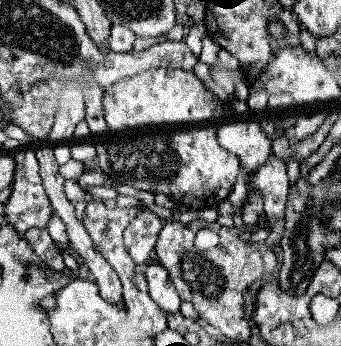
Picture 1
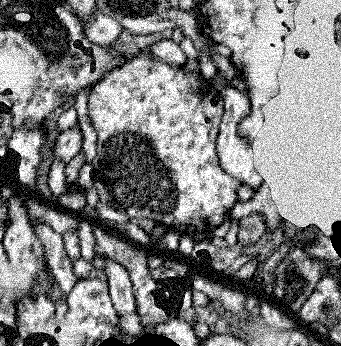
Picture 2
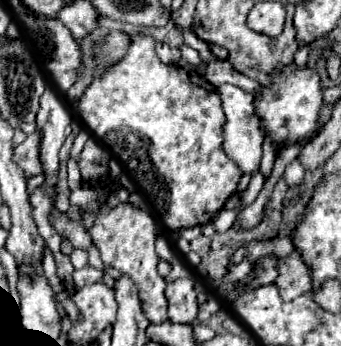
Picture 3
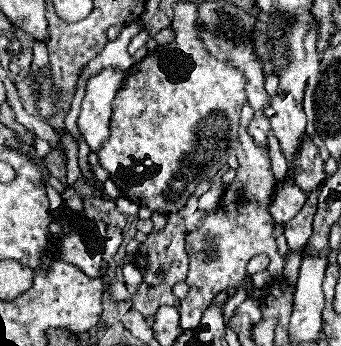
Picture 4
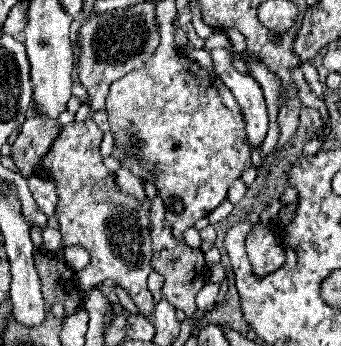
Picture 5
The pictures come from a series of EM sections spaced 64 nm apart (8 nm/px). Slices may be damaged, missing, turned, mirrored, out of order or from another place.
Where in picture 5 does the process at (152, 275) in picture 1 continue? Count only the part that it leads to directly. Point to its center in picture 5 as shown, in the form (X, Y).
(168, 327)

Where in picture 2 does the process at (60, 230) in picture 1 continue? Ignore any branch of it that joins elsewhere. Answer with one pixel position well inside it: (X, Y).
(72, 243)

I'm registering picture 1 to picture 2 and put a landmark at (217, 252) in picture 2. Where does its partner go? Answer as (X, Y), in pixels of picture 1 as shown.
(223, 224)

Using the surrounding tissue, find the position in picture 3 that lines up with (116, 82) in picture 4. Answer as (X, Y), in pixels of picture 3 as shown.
(224, 97)

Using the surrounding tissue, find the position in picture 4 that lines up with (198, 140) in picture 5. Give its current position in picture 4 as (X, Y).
(149, 130)

